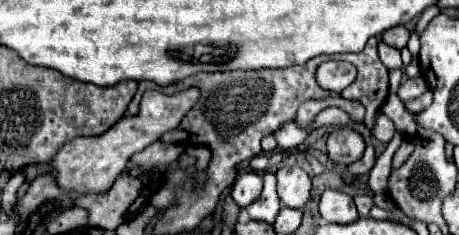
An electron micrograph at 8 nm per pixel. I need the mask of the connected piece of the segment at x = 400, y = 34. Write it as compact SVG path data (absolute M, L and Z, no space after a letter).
M395 26L395 28L389 28L383 32L383 42L401 50L407 46L409 36L411 36L411 32L405 26Z

